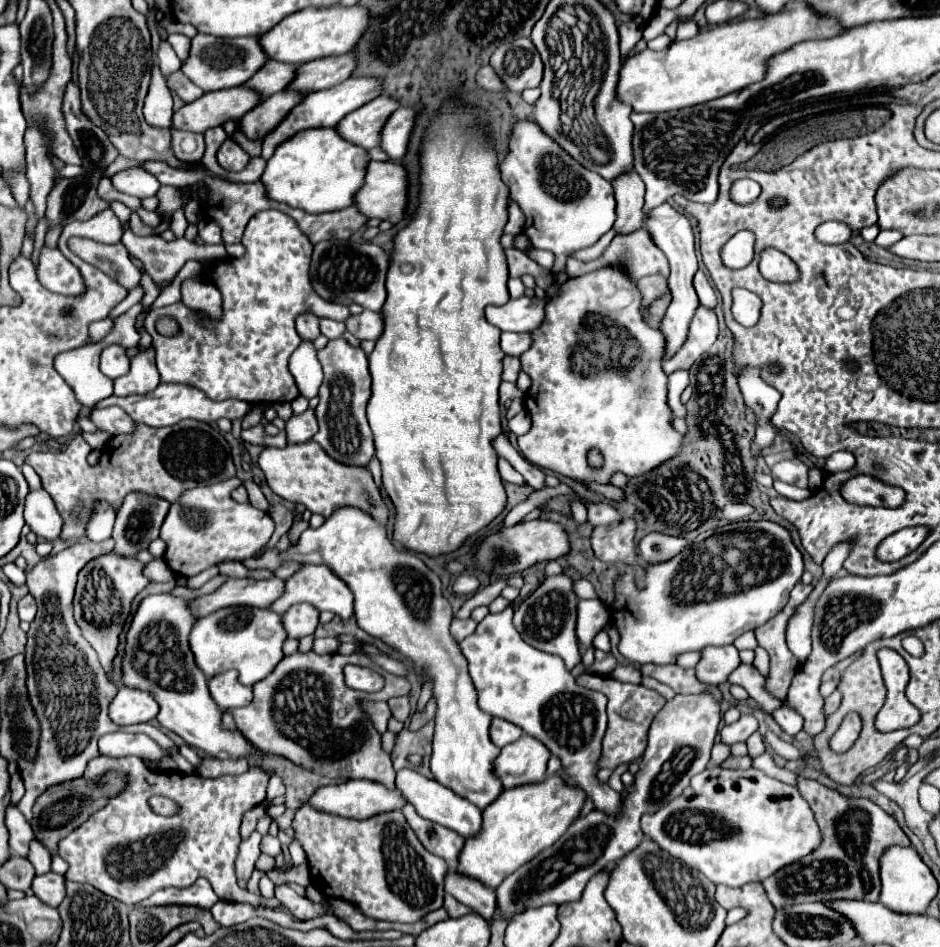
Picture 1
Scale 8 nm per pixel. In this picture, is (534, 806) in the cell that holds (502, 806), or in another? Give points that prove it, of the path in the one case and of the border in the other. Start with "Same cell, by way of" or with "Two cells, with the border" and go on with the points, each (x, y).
Same cell, by way of (514, 811)

